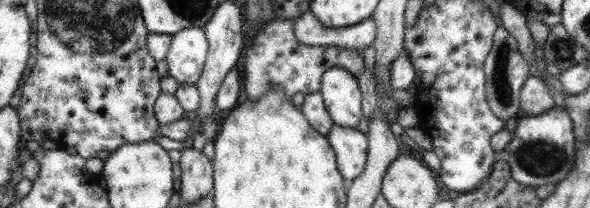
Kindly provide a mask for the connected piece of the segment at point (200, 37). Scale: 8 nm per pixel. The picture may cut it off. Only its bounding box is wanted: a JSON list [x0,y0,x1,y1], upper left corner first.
[165,27,210,85]

